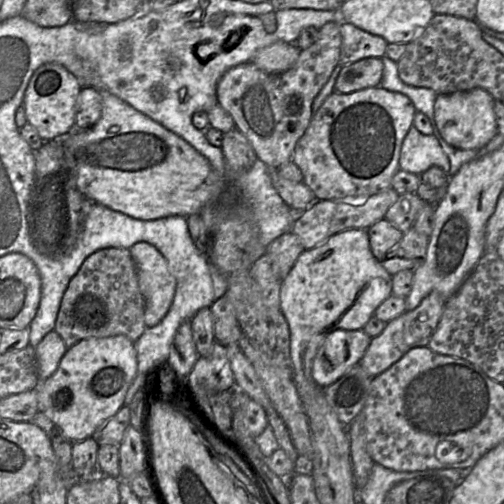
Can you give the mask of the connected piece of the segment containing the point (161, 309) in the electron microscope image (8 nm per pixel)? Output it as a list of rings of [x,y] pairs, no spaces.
[[[137,242],[129,253],[137,270],[140,292],[145,302],[146,327],[157,325],[167,314],[176,290],[176,280],[160,252],[147,242]]]

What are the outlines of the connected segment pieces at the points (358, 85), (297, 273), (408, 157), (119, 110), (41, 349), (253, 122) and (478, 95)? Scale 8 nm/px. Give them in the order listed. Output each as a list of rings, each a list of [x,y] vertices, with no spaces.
[[[364,58],[342,66],[335,82],[335,91],[348,94],[380,85],[383,76],[381,58]]]
[[[349,229],[331,236],[322,244],[304,250],[284,278],[280,290],[280,309],[290,330],[292,379],[303,406],[322,393],[312,377],[313,359],[325,337],[337,329],[360,330],[374,315],[378,306],[392,295],[392,276],[370,249],[366,229]]]
[[[412,126],[405,136],[399,158],[399,169],[421,175],[432,166],[450,171],[450,161],[435,135],[424,135]]]
[[[105,89],[99,90],[102,98],[102,112],[99,120],[90,128],[85,130],[73,130],[65,138],[64,157],[68,165],[75,171],[77,189],[93,203],[103,205],[113,211],[123,213],[135,219],[156,220],[170,216],[188,217],[193,214],[199,214],[207,202],[215,197],[221,190],[223,180],[211,168],[209,162],[199,152],[197,152],[189,143],[167,130],[159,123],[138,112],[130,105],[109,93]]]
[[[54,330],[49,332],[35,347],[40,382],[54,374],[67,349],[61,336]]]
[[[334,20],[318,29],[317,40],[309,48],[301,50],[294,66],[285,72],[267,73],[258,69],[251,62],[246,62],[229,69],[217,83],[218,105],[232,117],[235,128],[248,140],[257,160],[263,162],[270,169],[279,169],[291,161],[295,146],[310,123],[313,101],[340,60],[342,43],[340,25],[341,20]]]
[[[482,88],[439,94],[434,104],[434,118],[443,139],[459,149],[479,149],[488,144],[498,133],[494,112],[495,100]]]

